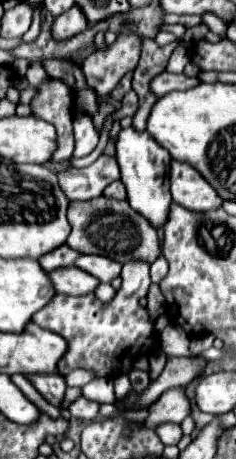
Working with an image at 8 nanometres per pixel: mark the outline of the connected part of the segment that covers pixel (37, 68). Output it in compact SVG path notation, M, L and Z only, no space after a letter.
M30 64L30 66L28 66L26 78L30 80L30 84L32 84L32 86L36 86L38 82L42 82L42 78L44 78L44 76L48 76L48 74L44 72L44 68L42 68L40 64Z

